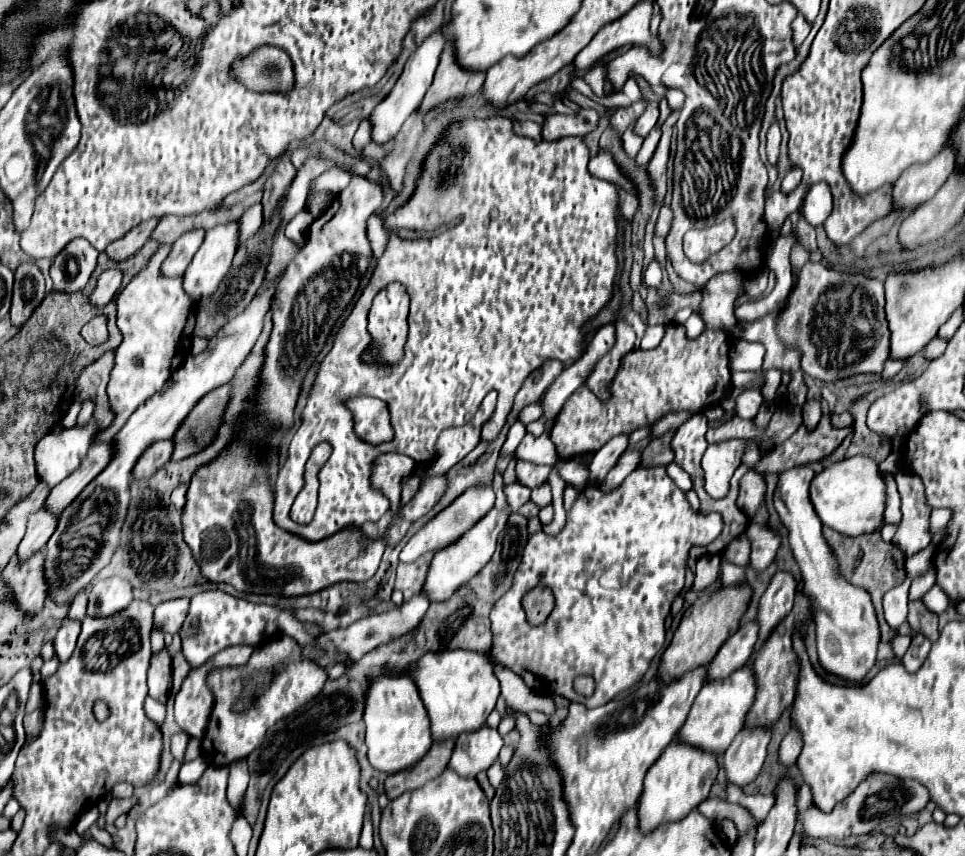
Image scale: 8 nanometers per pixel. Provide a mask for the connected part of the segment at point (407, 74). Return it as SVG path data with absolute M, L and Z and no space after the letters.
M441 33L429 35L429 37L417 47L417 51L407 59L405 69L403 69L403 73L399 75L399 79L397 79L395 87L391 89L391 93L371 111L371 115L369 115L369 121L371 121L371 137L373 137L373 141L375 141L377 145L383 145L383 143L391 141L391 139L397 135L397 131L401 129L403 121L419 107L425 91L429 89L429 85L431 85L431 81L433 81L433 75L435 75L435 69L437 69L437 63L439 63L439 55L441 55L441 51L443 51L443 45L445 45L445 43L443 43L443 35L441 35Z

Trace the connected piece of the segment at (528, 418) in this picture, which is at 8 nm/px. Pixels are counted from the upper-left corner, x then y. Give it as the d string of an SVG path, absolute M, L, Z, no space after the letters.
M531 403L531 405L527 405L521 413L519 413L519 419L521 419L521 423L525 423L525 425L529 425L531 421L535 421L535 419L539 419L541 417L541 405L539 403Z

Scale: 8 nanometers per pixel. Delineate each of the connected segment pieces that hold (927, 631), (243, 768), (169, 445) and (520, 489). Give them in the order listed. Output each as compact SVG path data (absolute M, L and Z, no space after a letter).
M911 601L909 603L909 615L907 615L907 621L911 625L911 629L915 633L923 633L925 637L929 637L931 642L937 641L939 638L939 631L937 627L933 625L933 618L936 621L937 613L929 611L921 601Z
M239 759L235 763L231 763L231 775L229 775L229 787L227 787L227 797L231 803L237 803L239 797L245 793L249 783L249 775L247 775L247 761Z
M167 439L167 441L157 441L153 443L137 461L135 469L133 469L133 477L135 479L147 479L151 477L159 467L163 467L165 463L169 463L171 455L173 455L173 447L175 441Z
M519 481L505 485L503 491L505 491L505 497L507 497L507 503L509 503L511 511L519 511L519 507L525 501L529 501L529 495L531 495L531 489L529 487L523 487Z

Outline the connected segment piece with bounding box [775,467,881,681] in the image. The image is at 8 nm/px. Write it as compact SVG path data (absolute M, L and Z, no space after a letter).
M793 467L783 471L775 491L775 501L779 505L775 509L781 517L781 523L789 531L789 545L803 575L803 593L813 605L819 661L835 675L859 681L867 675L877 659L877 647L881 641L879 621L871 603L871 595L867 595L863 587L855 587L853 583L841 579L843 575L839 571L837 555L823 537L823 523L819 523L819 517L809 501L809 483L813 475L815 473L807 467Z

